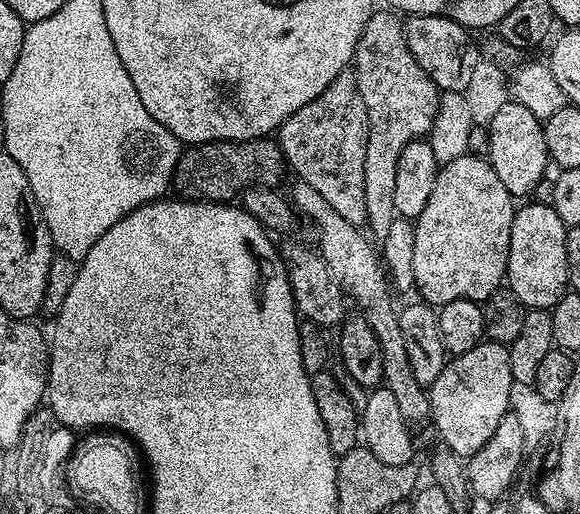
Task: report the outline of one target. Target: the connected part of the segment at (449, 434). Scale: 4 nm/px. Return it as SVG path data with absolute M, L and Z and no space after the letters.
M484 340L478 342L469 352L456 354L444 365L441 376L429 387L429 397L431 400L430 421L435 422L435 430L438 441L445 443L454 454L466 460L481 448L485 448L485 443L489 441L489 436L497 429L497 424L509 412L507 406L511 402L511 390L515 386L513 372L509 372L509 349L502 342Z

